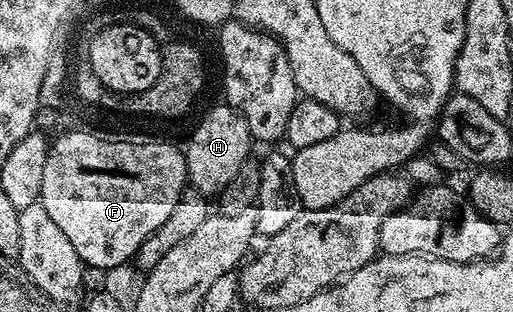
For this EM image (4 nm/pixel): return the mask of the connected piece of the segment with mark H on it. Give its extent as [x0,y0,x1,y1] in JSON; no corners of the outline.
[184,104,252,196]

